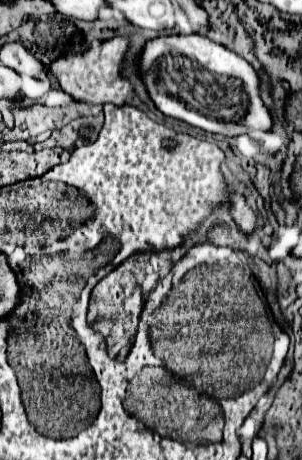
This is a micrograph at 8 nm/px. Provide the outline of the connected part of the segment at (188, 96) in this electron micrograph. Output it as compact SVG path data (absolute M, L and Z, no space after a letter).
M203 35L157 37L141 55L141 75L153 103L169 117L207 133L237 137L249 131L271 131L273 117L261 99L261 77L237 53Z

